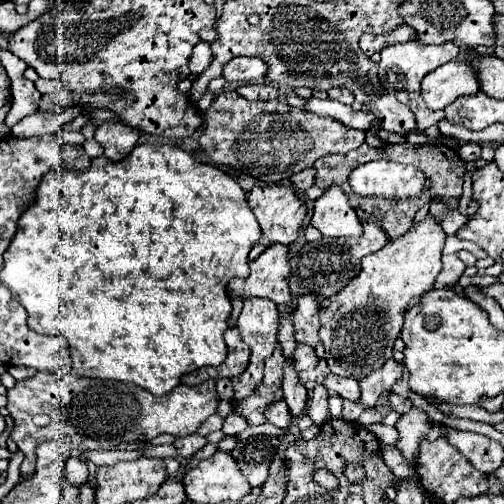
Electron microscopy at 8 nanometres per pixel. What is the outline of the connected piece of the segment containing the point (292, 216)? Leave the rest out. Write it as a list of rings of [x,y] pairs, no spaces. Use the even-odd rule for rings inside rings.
[[[268,185],[268,187],[254,187],[248,195],[248,205],[252,213],[256,215],[260,227],[262,227],[262,237],[250,251],[250,261],[256,259],[266,247],[272,243],[284,243],[292,245],[302,229],[302,221],[306,217],[306,203],[296,195],[296,189],[290,185]]]

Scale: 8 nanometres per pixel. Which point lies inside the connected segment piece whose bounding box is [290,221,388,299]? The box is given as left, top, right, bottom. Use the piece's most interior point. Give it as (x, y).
(324, 267)

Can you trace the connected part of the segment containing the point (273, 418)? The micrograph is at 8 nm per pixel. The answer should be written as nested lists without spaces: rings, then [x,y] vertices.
[[[276,401],[276,403],[268,405],[266,419],[268,419],[268,423],[276,425],[278,429],[288,429],[292,423],[292,415],[288,413],[288,405],[284,401]]]

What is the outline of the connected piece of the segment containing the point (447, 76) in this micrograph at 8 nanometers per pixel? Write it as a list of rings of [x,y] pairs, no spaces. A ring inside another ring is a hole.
[[[450,61],[428,73],[422,81],[422,95],[430,109],[444,109],[462,95],[476,95],[480,83],[466,61]]]

